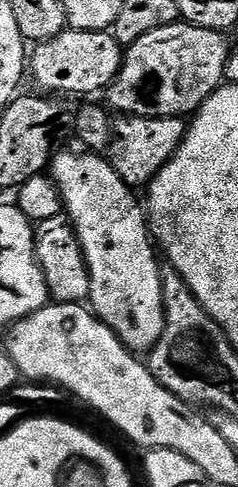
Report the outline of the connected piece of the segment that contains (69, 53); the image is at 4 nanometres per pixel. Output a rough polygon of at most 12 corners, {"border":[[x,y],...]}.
{"border":[[65,30],[34,45],[47,94],[102,93],[123,64],[110,31]]}

